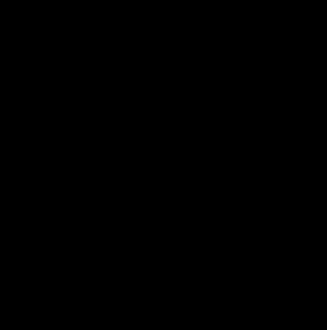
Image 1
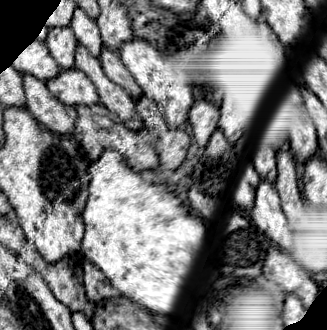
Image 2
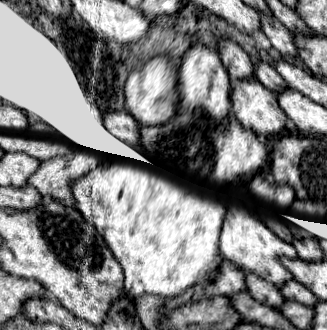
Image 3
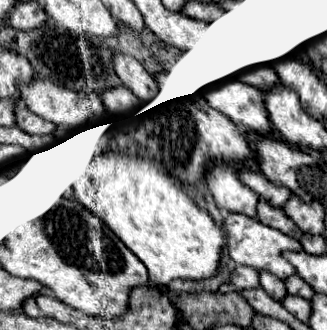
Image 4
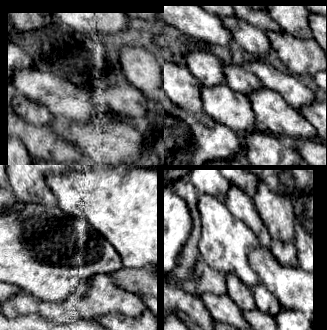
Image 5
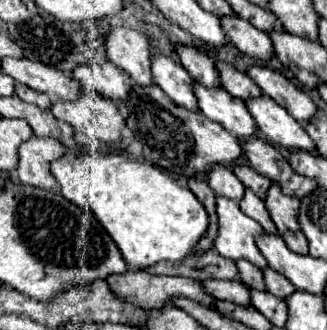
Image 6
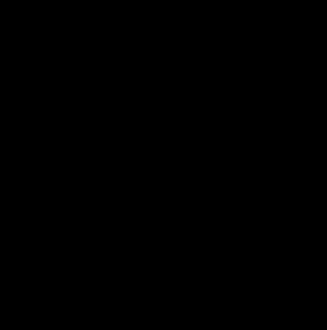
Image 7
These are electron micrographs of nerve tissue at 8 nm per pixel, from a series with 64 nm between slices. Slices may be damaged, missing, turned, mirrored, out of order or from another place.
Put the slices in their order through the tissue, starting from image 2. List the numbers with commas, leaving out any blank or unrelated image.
2, 3, 4, 5, 6

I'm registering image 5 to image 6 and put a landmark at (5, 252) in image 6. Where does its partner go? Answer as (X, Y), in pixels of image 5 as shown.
(5, 258)

